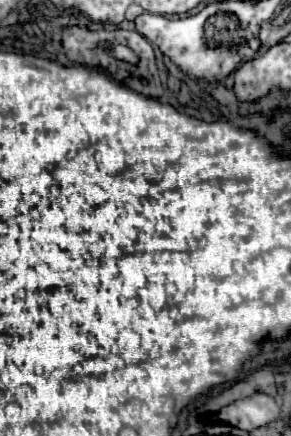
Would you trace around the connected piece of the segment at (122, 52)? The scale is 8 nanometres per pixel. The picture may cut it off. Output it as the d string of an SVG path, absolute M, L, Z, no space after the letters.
M114 46L110 52L112 52L112 56L120 58L120 60L126 60L126 62L132 62L132 64L138 62L138 56L130 48L126 48L126 46Z

